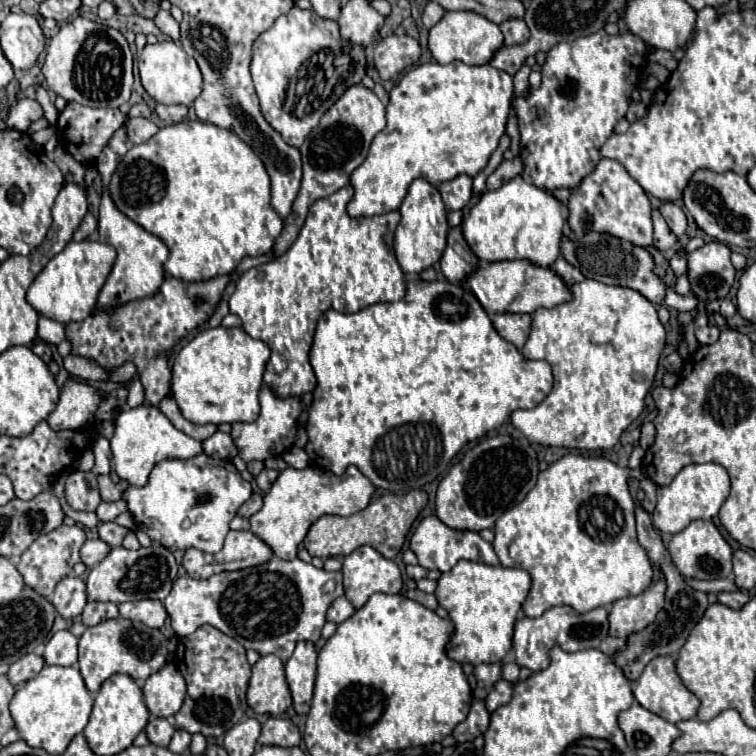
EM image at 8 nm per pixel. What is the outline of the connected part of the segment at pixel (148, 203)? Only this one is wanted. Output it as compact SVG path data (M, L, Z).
M204 121L168 125L146 143L128 149L110 179L108 191L118 211L166 243L170 257L164 271L186 283L228 275L242 257L268 253L284 227L280 215L270 207L270 179L256 153L232 131Z

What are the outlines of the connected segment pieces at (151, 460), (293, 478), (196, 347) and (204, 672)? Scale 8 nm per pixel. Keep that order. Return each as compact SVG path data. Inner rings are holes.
M142 405L136 409L126 409L116 419L114 437L110 439L112 447L112 467L114 473L128 481L134 487L144 487L152 467L164 459L190 459L202 453L202 443L178 431L168 417L156 407Z
M318 467L280 471L270 491L264 495L264 505L250 517L250 531L260 537L276 557L296 559L296 549L306 537L310 525L322 515L352 515L362 511L374 497L374 485L356 467L348 467L344 475L334 475Z
M214 327L200 331L180 349L172 365L172 395L180 413L196 425L258 419L258 391L268 359L268 345L252 339L244 329Z
M202 625L192 635L180 637L174 653L174 665L182 673L188 685L188 695L174 715L174 727L188 733L202 733L204 737L222 737L234 727L246 711L246 687L250 679L250 665L246 661L246 649L218 631L216 627Z

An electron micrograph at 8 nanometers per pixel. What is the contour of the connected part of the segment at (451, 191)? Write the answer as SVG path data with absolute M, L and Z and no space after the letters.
M458 175L452 181L438 185L438 191L448 211L460 211L472 199L472 179L468 175Z

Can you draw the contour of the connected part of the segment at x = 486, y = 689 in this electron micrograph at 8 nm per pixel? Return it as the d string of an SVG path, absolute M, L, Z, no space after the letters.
M494 663L494 665L478 665L474 669L476 675L476 689L474 689L474 699L486 699L486 695L490 693L490 689L494 687L494 683L502 677L500 675L502 663Z

